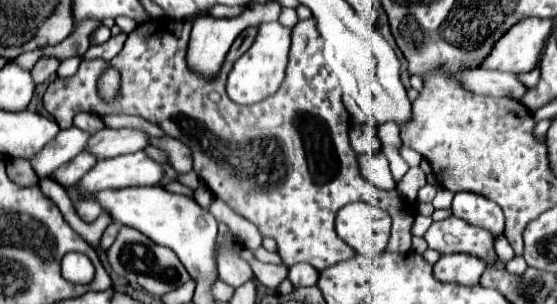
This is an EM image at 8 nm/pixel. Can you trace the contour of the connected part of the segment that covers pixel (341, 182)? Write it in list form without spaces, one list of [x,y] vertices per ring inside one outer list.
[[[171,18],[147,20],[147,24],[139,24],[139,26],[129,34],[129,38],[127,38],[123,50],[111,60],[111,64],[119,70],[119,74],[121,74],[121,84],[123,84],[123,90],[121,90],[121,94],[119,94],[119,98],[117,98],[115,102],[103,102],[103,100],[97,96],[95,80],[97,80],[99,74],[103,72],[103,60],[101,60],[101,58],[93,58],[93,60],[83,60],[81,66],[79,66],[79,70],[77,70],[77,74],[73,74],[71,78],[55,78],[55,80],[47,86],[47,90],[45,90],[45,94],[43,94],[43,108],[55,118],[55,122],[57,122],[61,128],[69,128],[69,126],[73,124],[73,116],[79,114],[79,112],[91,112],[91,114],[99,114],[99,116],[105,116],[105,114],[133,114],[133,116],[141,116],[141,118],[145,118],[145,120],[157,124],[167,136],[185,142],[185,144],[191,148],[195,174],[205,182],[205,186],[213,192],[215,198],[223,200],[223,202],[225,202],[229,208],[233,208],[239,216],[243,216],[243,218],[247,218],[249,222],[253,222],[253,224],[257,226],[257,230],[261,232],[263,238],[269,236],[269,238],[273,238],[273,240],[277,242],[277,246],[279,246],[279,256],[281,256],[281,260],[283,260],[285,266],[293,266],[293,264],[297,264],[297,262],[307,262],[307,264],[311,264],[313,268],[317,268],[317,270],[321,272],[323,268],[327,268],[327,266],[331,266],[331,264],[349,260],[355,252],[337,236],[337,232],[335,232],[335,216],[337,216],[337,212],[339,212],[345,204],[349,204],[349,202],[359,202],[359,200],[383,208],[383,210],[391,216],[393,226],[395,226],[395,236],[389,238],[387,250],[389,250],[389,252],[409,252],[409,250],[411,250],[411,226],[413,226],[413,218],[409,218],[409,210],[407,210],[407,208],[399,208],[399,202],[401,202],[401,200],[399,200],[399,195],[396,190],[383,191],[375,187],[371,182],[363,180],[363,176],[359,176],[359,160],[357,160],[357,154],[353,152],[353,148],[351,148],[351,144],[349,144],[349,112],[345,110],[345,106],[343,106],[343,102],[341,102],[343,90],[341,90],[341,84],[339,84],[339,78],[337,78],[337,72],[331,68],[331,64],[329,64],[327,58],[325,58],[325,42],[323,42],[319,30],[315,28],[313,18],[301,20],[301,22],[297,22],[297,26],[293,28],[293,44],[291,44],[291,54],[289,54],[289,68],[287,68],[287,76],[285,76],[285,80],[283,80],[279,92],[273,94],[273,96],[269,96],[267,100],[263,100],[263,102],[259,102],[259,104],[253,104],[253,106],[233,104],[233,100],[231,100],[231,98],[227,96],[227,92],[225,92],[227,76],[229,76],[229,72],[231,72],[235,60],[237,60],[237,58],[245,52],[245,48],[247,48],[247,42],[243,42],[246,30],[247,29],[243,31],[243,37],[241,38],[241,34],[239,34],[239,38],[235,40],[235,44],[231,46],[231,50],[229,50],[229,54],[227,54],[227,58],[225,58],[225,62],[223,62],[223,68],[221,68],[221,72],[217,74],[217,78],[213,78],[213,80],[203,80],[203,78],[195,76],[193,72],[189,72],[189,70],[185,68],[185,50],[187,50],[189,32],[191,32],[191,20],[171,20]]]

